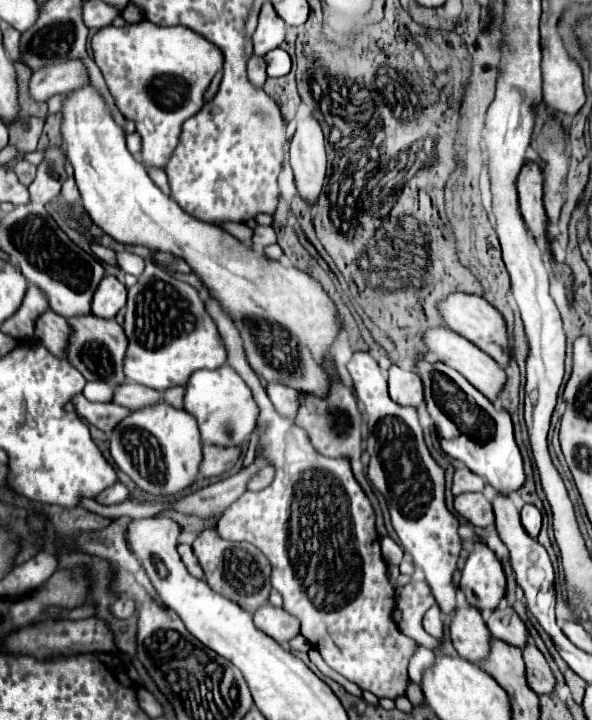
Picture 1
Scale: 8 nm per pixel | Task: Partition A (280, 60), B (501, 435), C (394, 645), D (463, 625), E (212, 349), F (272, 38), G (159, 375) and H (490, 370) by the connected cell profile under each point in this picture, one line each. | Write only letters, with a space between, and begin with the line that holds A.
A
B
C
D
E G
F
H

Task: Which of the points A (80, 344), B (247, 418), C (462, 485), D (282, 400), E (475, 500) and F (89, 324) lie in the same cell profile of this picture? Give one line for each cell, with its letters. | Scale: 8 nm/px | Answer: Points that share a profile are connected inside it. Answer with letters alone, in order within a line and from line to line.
A F
B
C
D
E

